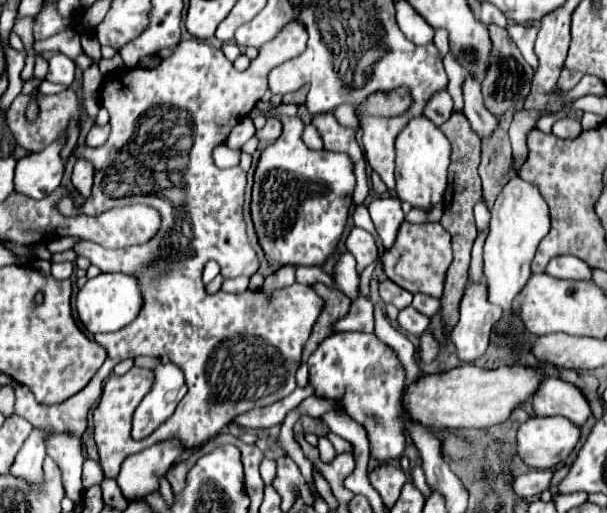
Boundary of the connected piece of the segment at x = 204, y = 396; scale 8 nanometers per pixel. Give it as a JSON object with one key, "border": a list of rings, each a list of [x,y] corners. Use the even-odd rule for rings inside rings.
{"border":[[[294,21],[284,27],[284,37],[274,37],[259,48],[258,57],[250,63],[246,71],[236,71],[234,65],[224,57],[220,49],[214,49],[206,41],[182,41],[170,57],[166,57],[158,67],[154,69],[118,69],[116,73],[108,75],[102,91],[100,91],[100,103],[110,113],[110,139],[100,147],[88,147],[78,145],[76,155],[80,159],[90,159],[94,165],[94,187],[86,203],[76,209],[76,215],[98,216],[114,205],[132,205],[142,203],[158,209],[162,215],[162,229],[154,239],[146,241],[144,245],[134,245],[134,253],[128,255],[94,255],[92,251],[86,253],[86,241],[82,241],[76,251],[78,255],[90,259],[92,265],[100,267],[104,273],[126,273],[136,275],[138,283],[142,285],[142,311],[138,313],[136,321],[132,321],[128,327],[106,333],[106,335],[94,335],[94,339],[108,351],[108,359],[100,367],[100,371],[94,375],[94,379],[88,383],[86,389],[82,389],[78,395],[70,397],[68,401],[60,405],[40,405],[36,403],[34,395],[28,391],[28,387],[20,385],[16,387],[16,413],[26,417],[34,427],[42,427],[48,433],[70,433],[70,435],[82,435],[88,427],[88,411],[98,401],[102,393],[102,383],[112,373],[114,365],[118,365],[124,359],[134,359],[140,355],[146,357],[168,357],[174,361],[174,365],[182,367],[182,373],[186,377],[188,393],[178,403],[172,417],[168,417],[152,435],[148,435],[142,441],[134,441],[130,437],[130,423],[136,407],[146,397],[154,383],[154,372],[146,369],[130,369],[126,375],[110,375],[102,399],[98,407],[94,409],[94,439],[100,453],[100,465],[104,469],[106,477],[118,477],[120,463],[132,455],[138,453],[154,443],[162,443],[164,439],[178,439],[182,443],[184,451],[190,451],[190,447],[198,447],[198,443],[206,443],[206,439],[212,439],[212,435],[218,435],[238,413],[252,411],[254,407],[268,407],[270,403],[276,403],[290,395],[296,389],[296,369],[300,367],[300,355],[302,347],[320,317],[324,309],[324,299],[310,289],[310,285],[294,283],[290,287],[282,287],[274,293],[272,303],[266,305],[266,299],[260,291],[250,293],[244,291],[240,295],[232,293],[214,293],[208,295],[204,291],[202,283],[202,269],[208,259],[254,259],[254,265],[258,265],[256,253],[248,243],[246,237],[246,225],[242,219],[242,203],[244,203],[244,187],[246,187],[246,172],[240,165],[228,169],[218,169],[212,161],[212,149],[218,143],[224,143],[230,135],[230,129],[240,123],[242,115],[248,115],[258,99],[268,91],[266,75],[272,67],[302,55],[306,49],[306,27],[302,23]],[[132,191],[152,191],[150,195],[138,195]],[[152,267],[158,267],[158,271],[166,273],[152,273]]]}

